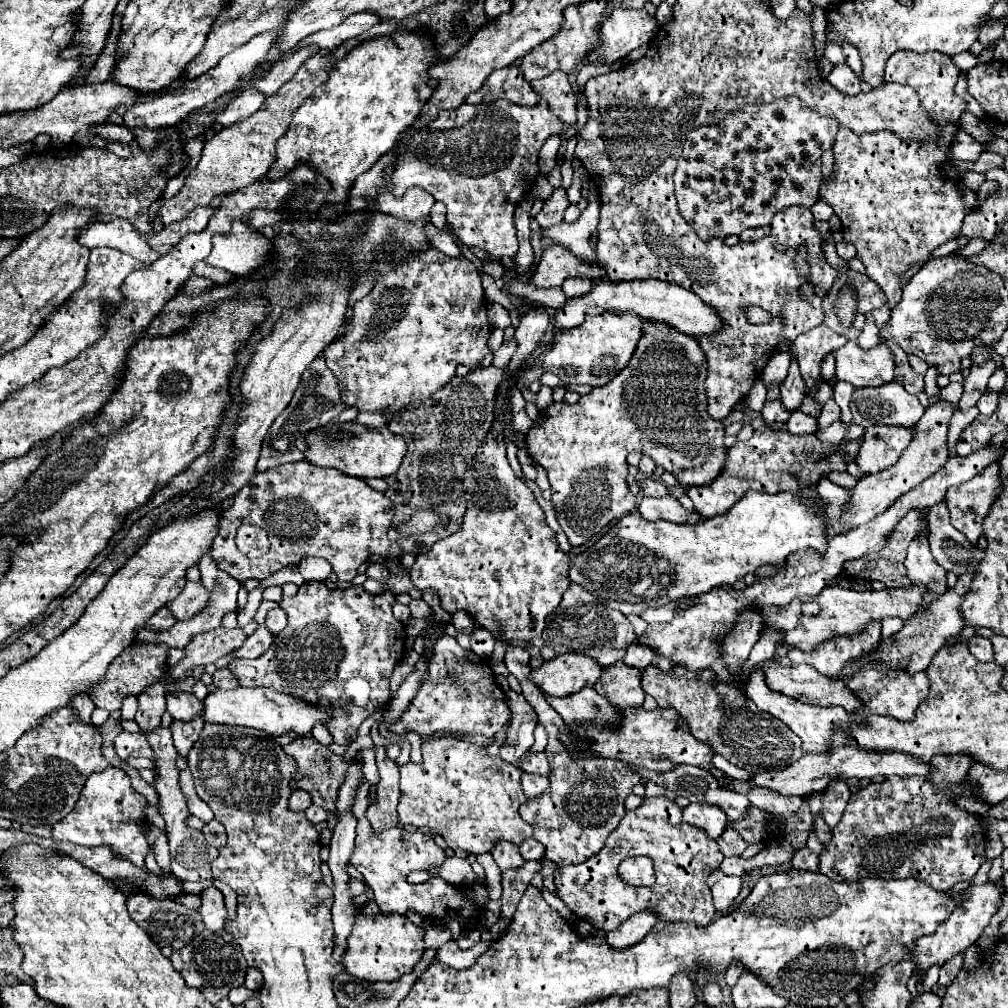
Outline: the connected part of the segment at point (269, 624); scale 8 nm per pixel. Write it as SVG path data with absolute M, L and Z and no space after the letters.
M280 607L276 609L270 609L268 615L266 615L266 629L272 633L272 635L278 635L282 629L286 627L286 615Z

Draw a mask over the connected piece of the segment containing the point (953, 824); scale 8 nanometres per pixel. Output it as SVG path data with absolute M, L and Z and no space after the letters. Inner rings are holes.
M886 777L882 783L870 783L850 795L840 823L832 829L832 839L818 855L818 871L834 881L854 883L860 877L878 879L922 879L936 891L950 891L958 883L970 883L978 867L986 861L986 825L980 815L956 807L956 789L938 789L928 777ZM938 823L940 837L930 837Z

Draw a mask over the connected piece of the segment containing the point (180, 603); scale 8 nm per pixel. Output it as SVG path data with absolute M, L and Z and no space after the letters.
M188 581L186 587L180 591L176 599L172 599L166 607L172 611L172 615L180 621L192 619L200 611L206 609L206 603L210 599L210 591L202 583L192 583Z

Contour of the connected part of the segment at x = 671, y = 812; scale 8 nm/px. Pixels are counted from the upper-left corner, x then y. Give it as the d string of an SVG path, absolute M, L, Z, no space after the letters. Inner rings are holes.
M644 797L638 809L626 811L620 825L608 835L604 847L596 855L578 865L558 867L554 885L566 907L596 929L612 931L630 915L644 909L654 911L660 921L692 921L704 926L716 913L706 879L720 867L722 859L724 855L720 855L714 839L708 839L700 827L682 821L682 809L676 801L666 797ZM638 829L644 833L642 837L636 835ZM634 855L652 859L656 869L656 883L652 887L628 887L620 879L620 861Z

